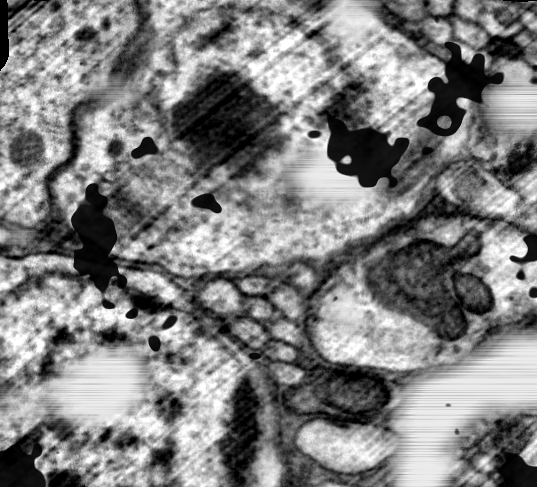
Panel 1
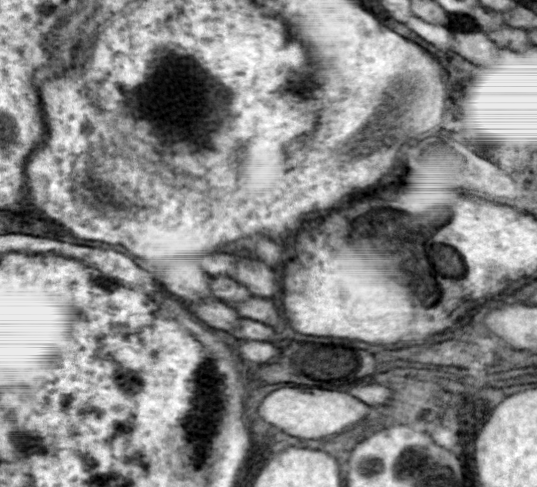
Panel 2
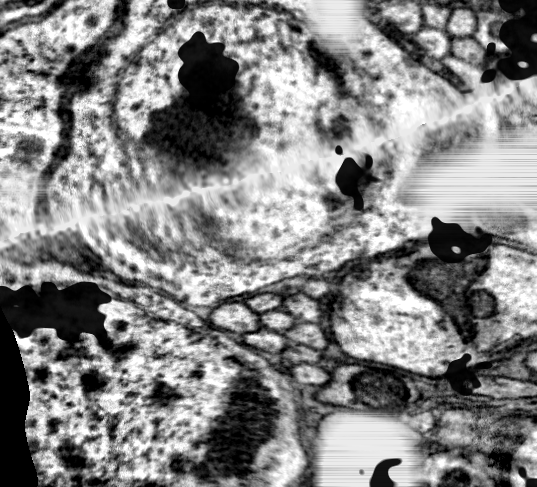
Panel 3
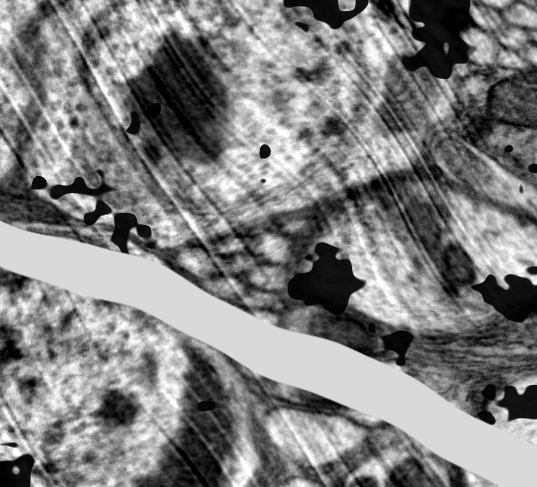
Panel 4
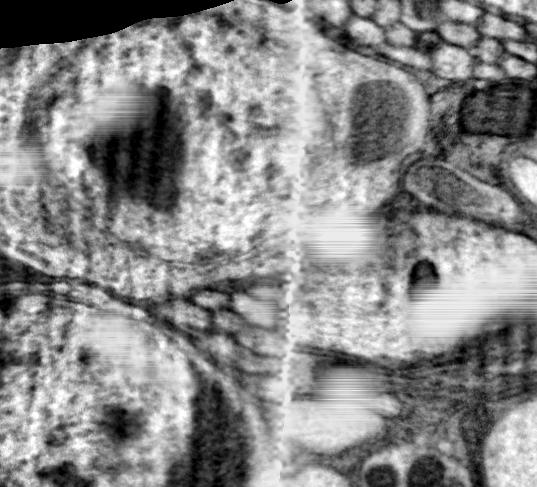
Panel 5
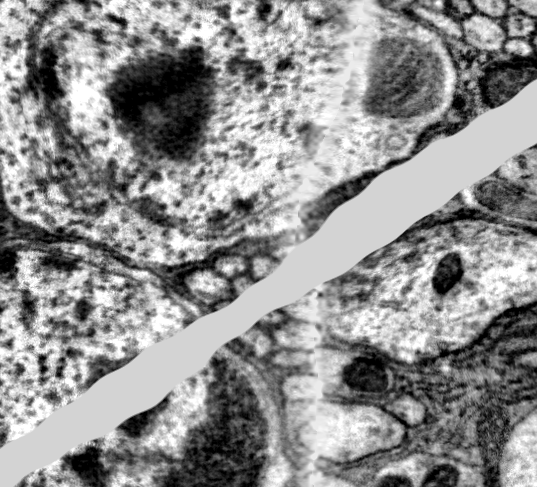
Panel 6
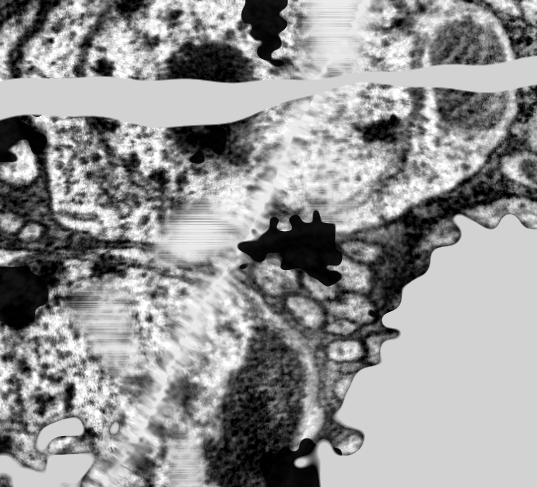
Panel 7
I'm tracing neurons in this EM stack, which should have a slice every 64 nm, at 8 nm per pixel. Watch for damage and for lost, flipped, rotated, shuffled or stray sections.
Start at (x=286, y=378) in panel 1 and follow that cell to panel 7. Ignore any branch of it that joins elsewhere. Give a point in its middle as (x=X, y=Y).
(x=340, y=351)

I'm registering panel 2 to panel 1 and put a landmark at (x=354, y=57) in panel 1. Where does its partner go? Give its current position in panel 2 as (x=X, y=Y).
(x=315, y=35)

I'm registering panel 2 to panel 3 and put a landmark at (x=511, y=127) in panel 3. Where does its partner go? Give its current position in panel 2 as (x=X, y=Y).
(x=461, y=87)

